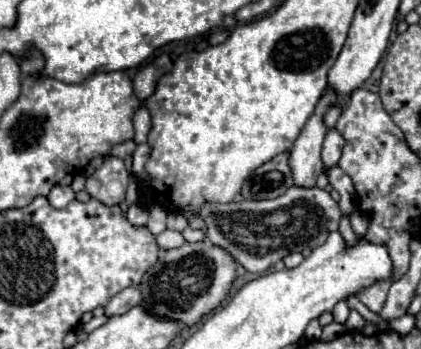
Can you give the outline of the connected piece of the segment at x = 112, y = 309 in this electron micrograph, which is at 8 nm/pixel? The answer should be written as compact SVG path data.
M128 287L124 291L120 291L118 295L114 295L108 305L104 307L106 317L114 317L114 315L124 315L126 311L130 311L132 307L140 305L140 291L134 287Z

